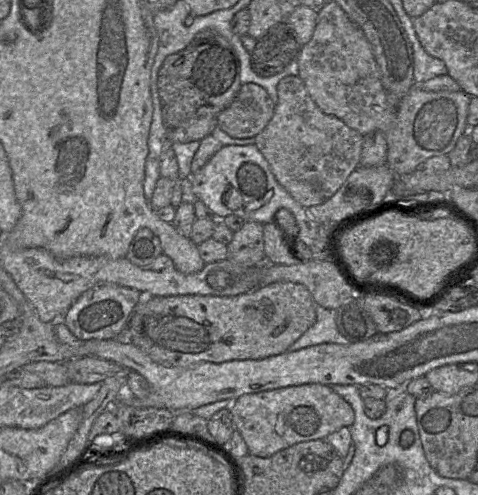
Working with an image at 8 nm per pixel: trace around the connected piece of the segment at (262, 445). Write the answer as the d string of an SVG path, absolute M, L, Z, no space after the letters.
M319 383L244 394L232 401L230 413L249 454L258 457L270 457L299 442L325 439L342 427L350 427L355 419L352 406L330 386Z

